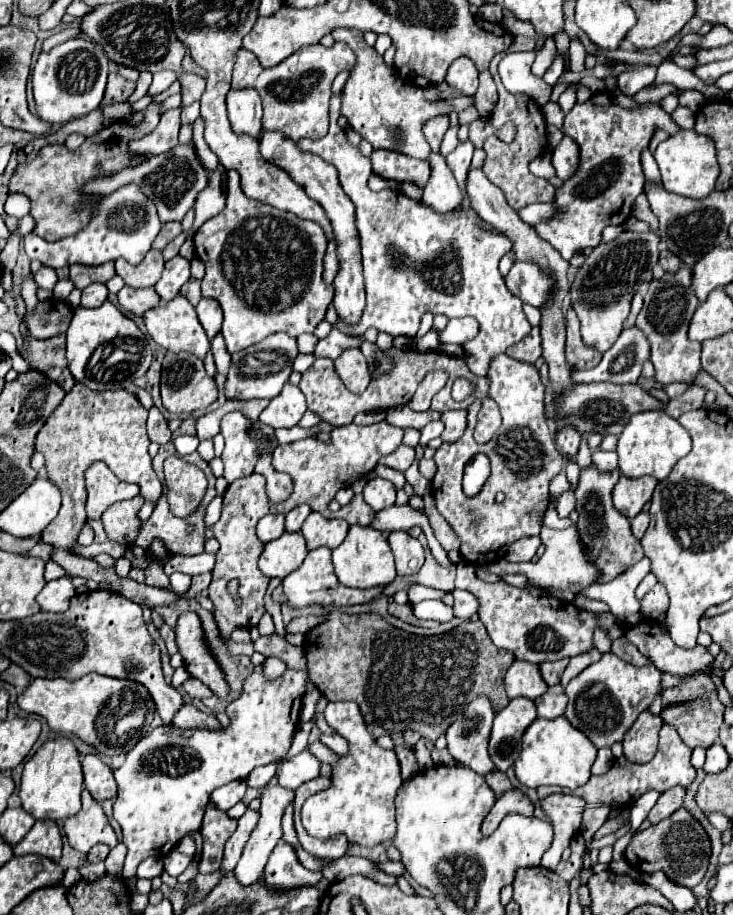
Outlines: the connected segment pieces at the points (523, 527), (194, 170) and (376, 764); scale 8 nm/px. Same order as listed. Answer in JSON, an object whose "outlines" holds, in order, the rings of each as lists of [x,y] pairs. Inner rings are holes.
{"outlines":[[[[506,354],[494,358],[488,370],[490,378],[490,398],[496,400],[502,414],[502,426],[492,436],[488,444],[478,444],[472,438],[474,422],[480,412],[482,402],[474,400],[468,406],[468,428],[460,440],[454,444],[442,444],[434,462],[438,466],[432,480],[432,496],[440,514],[448,520],[452,530],[462,540],[460,554],[474,566],[488,566],[506,556],[512,542],[524,536],[538,536],[542,528],[542,516],[548,506],[548,484],[554,476],[562,472],[564,456],[556,450],[554,434],[548,430],[544,414],[544,394],[546,388],[534,364],[518,362]],[[484,452],[490,458],[492,474],[482,486],[482,490],[468,498],[462,490],[462,468],[466,462]],[[504,492],[502,502],[494,502],[496,494]]],[[[188,142],[188,144],[176,144],[172,150],[168,150],[164,154],[150,156],[142,164],[122,170],[112,178],[91,180],[84,185],[82,191],[86,194],[110,194],[110,192],[118,190],[120,186],[134,182],[142,190],[142,194],[146,194],[146,198],[150,198],[150,202],[156,204],[162,222],[170,222],[170,220],[180,222],[186,216],[186,212],[194,206],[196,196],[208,186],[208,180],[210,180],[210,172],[200,162],[194,142]]],[[[330,702],[324,711],[328,726],[350,742],[350,754],[332,768],[332,786],[310,796],[302,806],[302,824],[310,836],[330,838],[338,832],[362,846],[380,844],[396,834],[394,800],[402,786],[400,762],[394,750],[382,750],[366,730],[356,702]]]]}

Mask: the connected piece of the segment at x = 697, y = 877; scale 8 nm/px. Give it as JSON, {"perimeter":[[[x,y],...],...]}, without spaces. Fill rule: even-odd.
{"perimeter":[[[686,808],[676,810],[670,818],[662,820],[660,824],[652,824],[646,830],[634,832],[634,838],[626,848],[626,860],[630,862],[632,868],[638,868],[646,874],[664,870],[670,880],[688,888],[694,888],[702,882],[708,870],[710,854],[712,854],[712,848],[710,848],[710,838],[706,830]]]}

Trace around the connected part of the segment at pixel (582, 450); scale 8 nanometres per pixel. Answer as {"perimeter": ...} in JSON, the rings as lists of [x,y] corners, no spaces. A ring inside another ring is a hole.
{"perimeter":[[[585,432],[581,435],[580,447],[577,454],[575,455],[575,460],[581,469],[585,468],[586,466],[590,466],[592,463],[592,452],[587,445],[587,438],[588,433]]]}

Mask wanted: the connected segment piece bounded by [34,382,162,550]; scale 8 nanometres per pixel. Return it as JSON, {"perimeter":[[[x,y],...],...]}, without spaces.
{"perimeter":[[[76,382],[74,388],[64,396],[54,414],[44,422],[34,442],[34,450],[46,458],[48,478],[62,492],[60,514],[41,535],[46,544],[70,550],[76,542],[80,528],[86,522],[84,470],[94,460],[104,460],[120,480],[138,484],[140,496],[146,502],[158,502],[162,496],[162,484],[152,470],[152,458],[148,454],[150,438],[146,434],[146,418],[148,410],[140,404],[138,396],[128,390],[94,392],[82,386],[82,382]]]}

